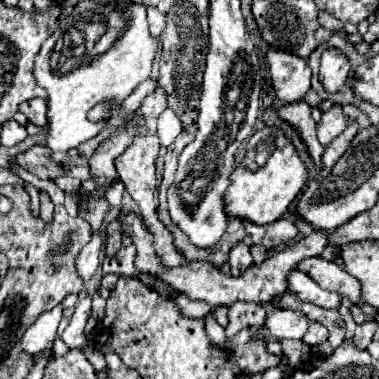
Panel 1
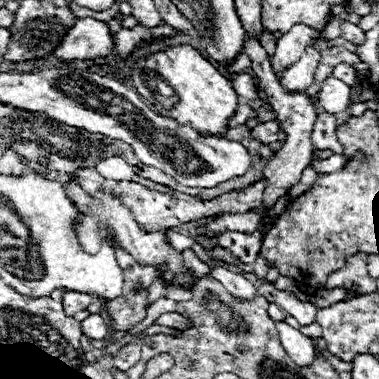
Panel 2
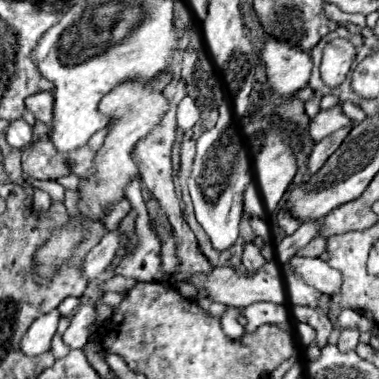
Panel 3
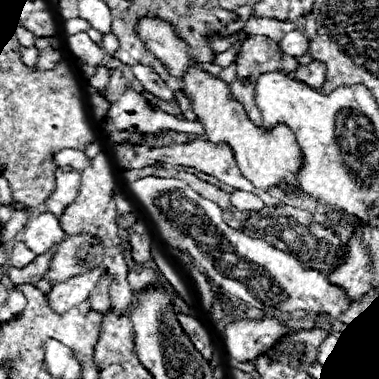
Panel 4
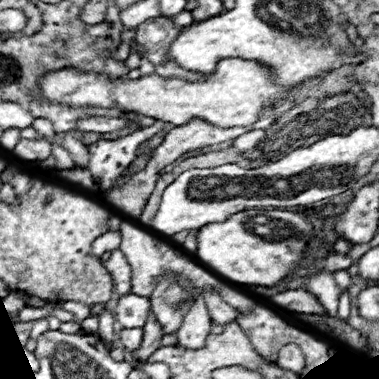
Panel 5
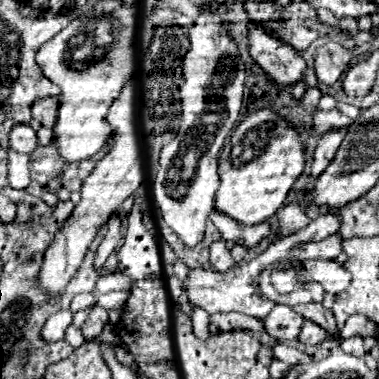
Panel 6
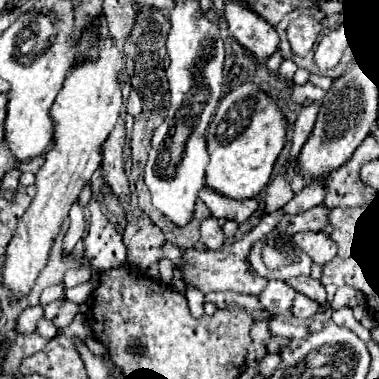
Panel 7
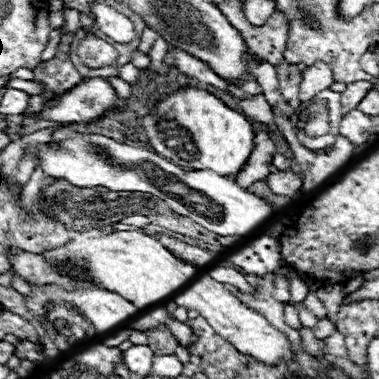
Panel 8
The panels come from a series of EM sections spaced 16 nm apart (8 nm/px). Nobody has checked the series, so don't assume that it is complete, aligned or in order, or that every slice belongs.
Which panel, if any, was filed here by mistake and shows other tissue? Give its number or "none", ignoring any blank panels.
none

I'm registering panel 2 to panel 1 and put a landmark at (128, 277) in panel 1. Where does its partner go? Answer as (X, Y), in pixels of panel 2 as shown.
(260, 246)

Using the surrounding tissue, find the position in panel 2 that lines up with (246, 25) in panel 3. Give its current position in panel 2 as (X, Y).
(30, 70)

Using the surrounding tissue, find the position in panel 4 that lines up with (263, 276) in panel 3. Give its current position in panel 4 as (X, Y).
(103, 205)

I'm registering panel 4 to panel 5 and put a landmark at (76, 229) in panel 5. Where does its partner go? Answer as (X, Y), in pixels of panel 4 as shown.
(61, 129)

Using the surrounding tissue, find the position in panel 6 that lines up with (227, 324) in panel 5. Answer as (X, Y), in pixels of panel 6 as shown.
(340, 248)

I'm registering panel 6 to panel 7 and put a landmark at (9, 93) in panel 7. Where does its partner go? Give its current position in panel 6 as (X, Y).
(59, 98)

